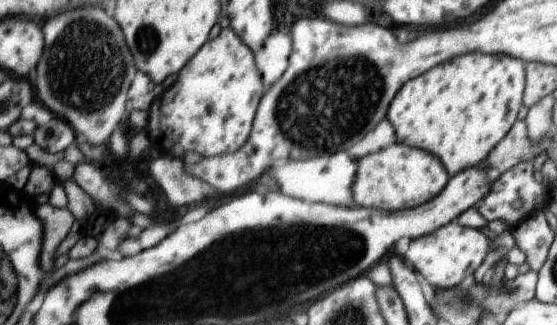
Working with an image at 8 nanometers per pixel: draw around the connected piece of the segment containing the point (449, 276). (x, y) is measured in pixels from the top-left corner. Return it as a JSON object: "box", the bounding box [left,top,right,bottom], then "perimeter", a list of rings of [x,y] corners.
{"box":[401,220,489,288],"perimeter":[[[452,220],[432,233],[412,238],[401,258],[407,260],[412,269],[419,272],[434,288],[452,288],[458,286],[465,276],[472,276],[487,248],[489,242],[479,229],[461,226]]]}

